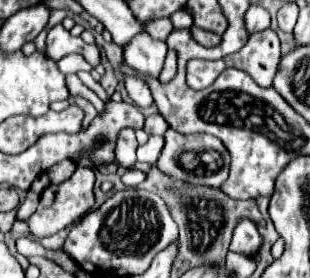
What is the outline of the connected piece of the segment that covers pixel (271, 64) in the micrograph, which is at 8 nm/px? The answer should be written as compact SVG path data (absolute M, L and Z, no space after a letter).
M267 28L249 36L249 42L231 58L231 66L245 70L257 84L271 86L279 64L279 38Z

